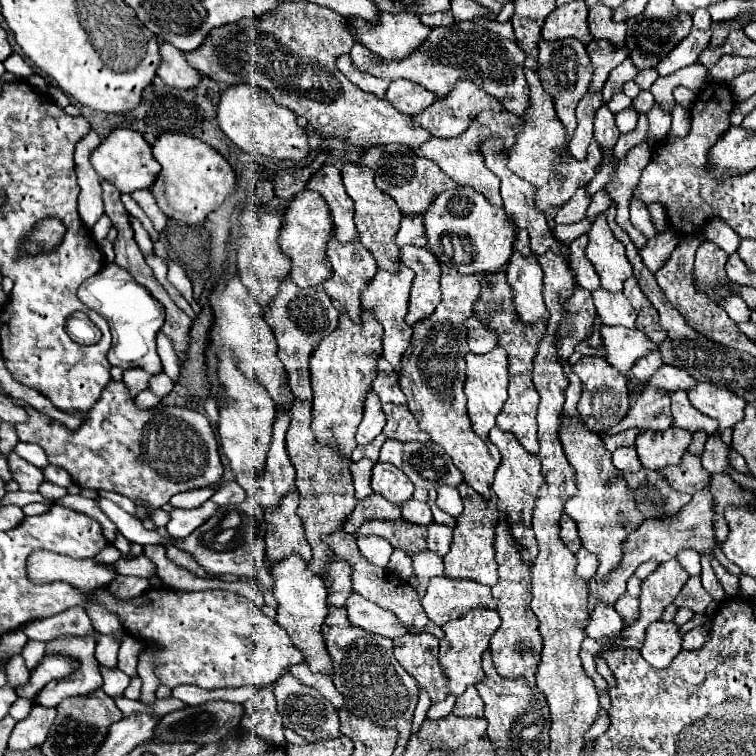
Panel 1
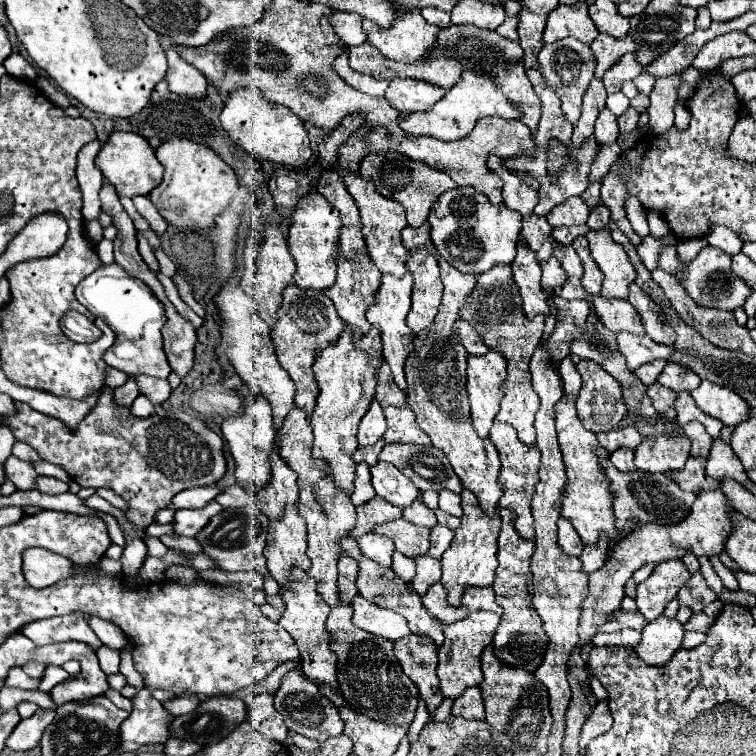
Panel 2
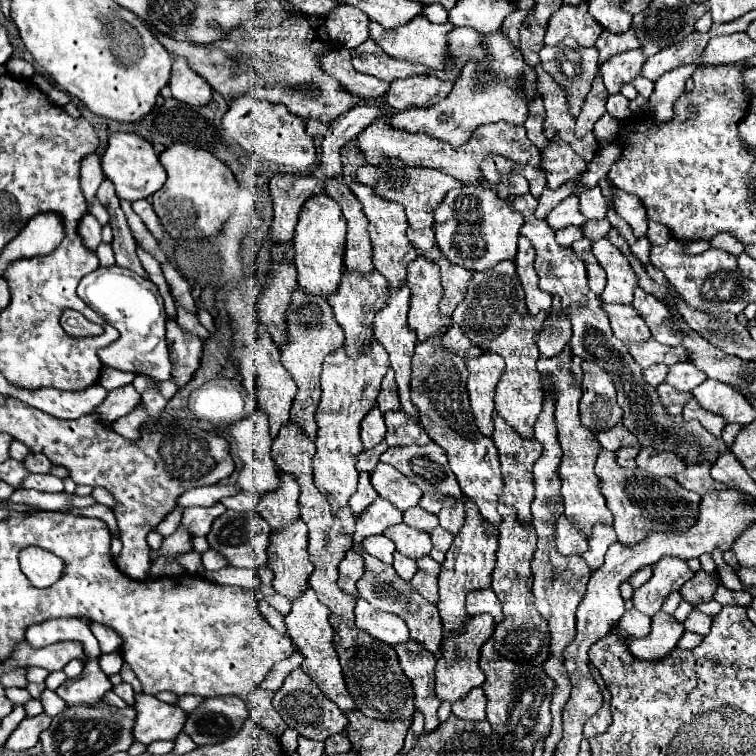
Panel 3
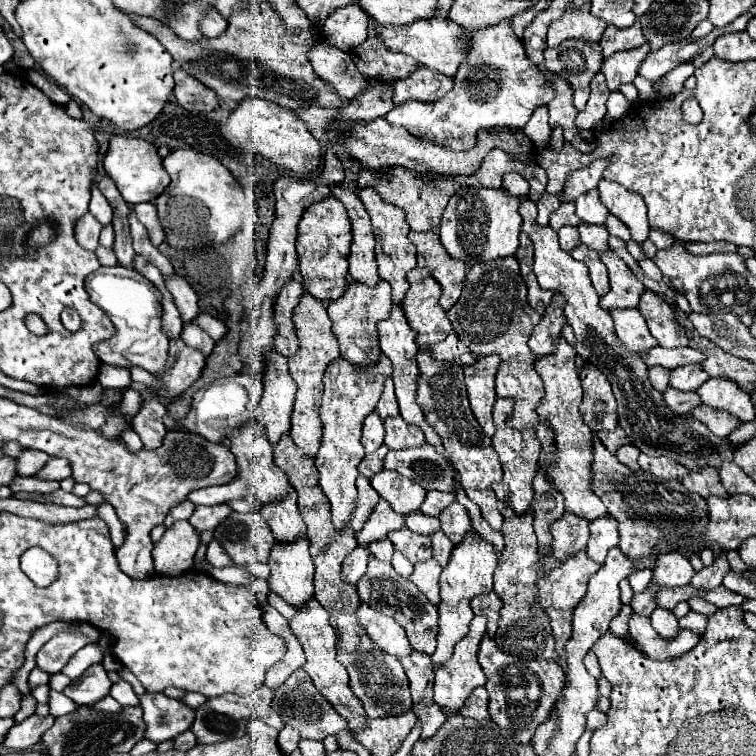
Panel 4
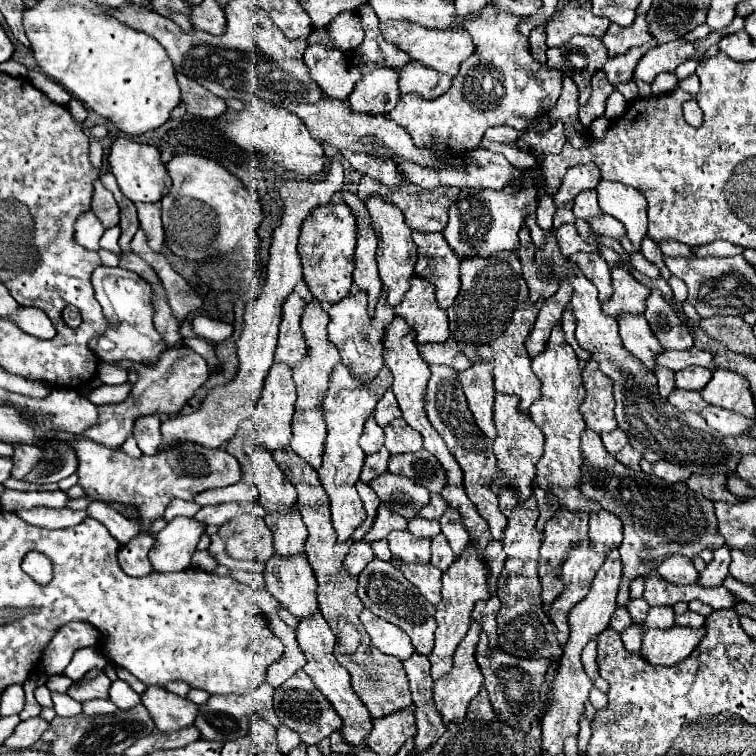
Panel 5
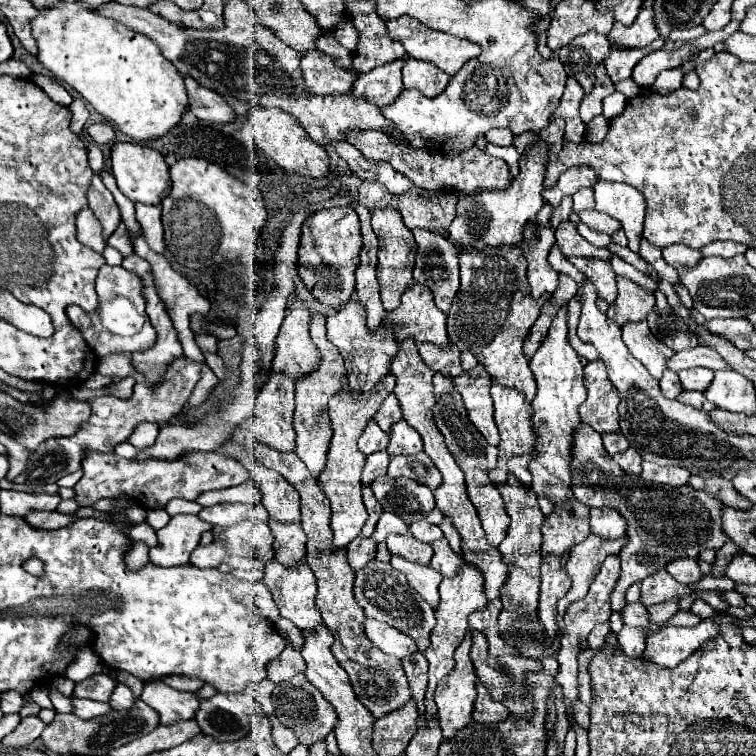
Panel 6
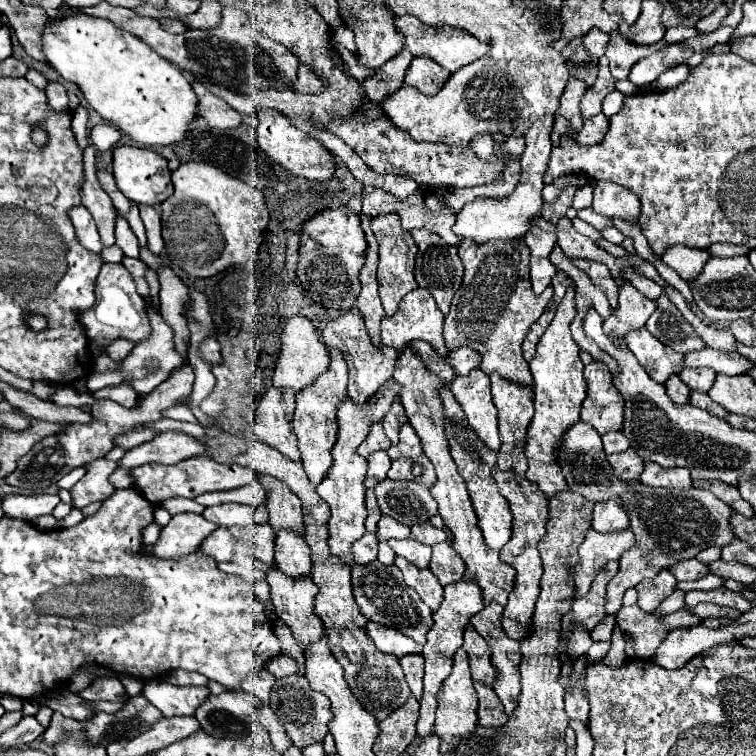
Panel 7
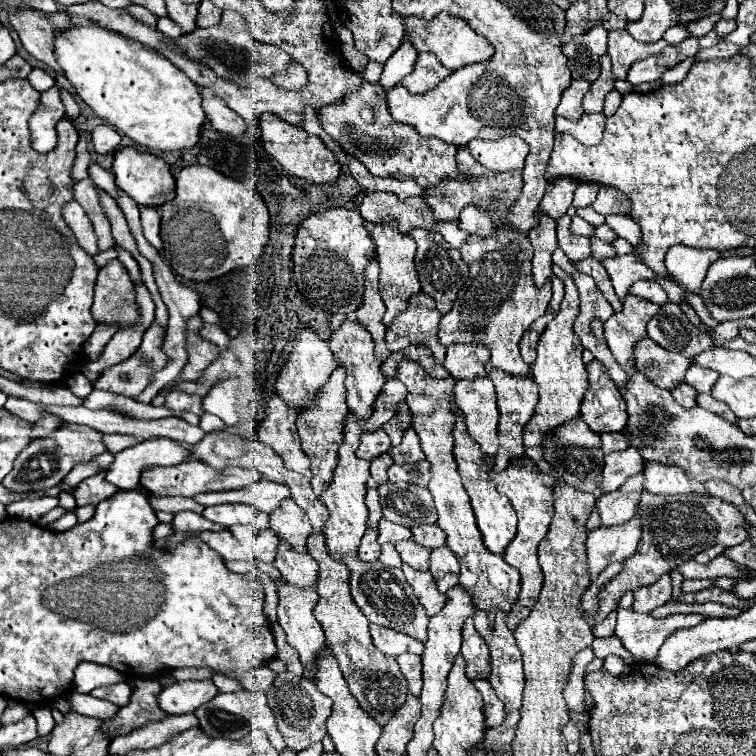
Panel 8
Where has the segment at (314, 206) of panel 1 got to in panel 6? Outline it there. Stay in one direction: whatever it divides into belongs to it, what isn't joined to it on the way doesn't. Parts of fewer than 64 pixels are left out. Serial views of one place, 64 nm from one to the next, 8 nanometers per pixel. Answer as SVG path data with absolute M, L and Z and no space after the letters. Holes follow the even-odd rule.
M336 206L322 210L302 224L298 248L298 274L304 286L318 302L338 310L352 298L356 290L354 270L358 268L360 248L362 248L360 222L352 206Z

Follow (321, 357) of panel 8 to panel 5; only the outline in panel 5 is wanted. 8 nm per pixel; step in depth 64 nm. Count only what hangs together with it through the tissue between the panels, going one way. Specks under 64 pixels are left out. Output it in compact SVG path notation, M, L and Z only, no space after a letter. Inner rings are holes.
M290 294L286 298L286 304L282 306L282 324L280 324L280 336L278 346L274 354L274 362L288 364L290 368L298 366L306 358L306 340L304 332L300 328L300 318L304 312L306 302L298 294Z

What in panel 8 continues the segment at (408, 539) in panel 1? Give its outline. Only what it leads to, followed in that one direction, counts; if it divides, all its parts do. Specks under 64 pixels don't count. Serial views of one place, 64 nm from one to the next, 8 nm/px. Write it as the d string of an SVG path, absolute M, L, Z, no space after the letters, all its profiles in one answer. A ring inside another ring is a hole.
M406 540L402 544L394 544L398 554L402 556L404 564L420 570L420 572L426 572L428 570L428 562L430 562L430 550L428 548L422 548L420 544L416 544L414 540Z

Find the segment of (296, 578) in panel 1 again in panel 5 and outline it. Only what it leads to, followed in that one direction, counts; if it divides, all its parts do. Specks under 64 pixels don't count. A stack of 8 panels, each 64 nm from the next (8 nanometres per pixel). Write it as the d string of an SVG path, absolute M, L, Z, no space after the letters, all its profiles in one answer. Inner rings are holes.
M318 612L318 616L310 616L310 620L302 620L298 622L298 628L296 628L296 638L298 638L298 644L306 656L306 666L304 666L304 672L312 678L314 686L328 698L328 702L336 708L338 716L342 718L342 728L340 728L340 736L342 740L352 746L354 750L366 750L368 744L366 744L366 734L370 732L372 728L372 716L370 712L366 710L366 706L358 700L358 696L354 694L352 686L350 686L350 674L346 672L346 668L342 668L338 664L338 660L334 658L332 650L334 650L334 642L336 642L336 636L332 634L330 626L322 620L322 614Z

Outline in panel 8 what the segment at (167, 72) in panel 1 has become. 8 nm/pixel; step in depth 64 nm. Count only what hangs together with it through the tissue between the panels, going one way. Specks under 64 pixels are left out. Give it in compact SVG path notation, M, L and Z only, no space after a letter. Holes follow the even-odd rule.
M204 88L202 96L204 96L204 108L208 114L208 120L218 132L224 132L230 136L242 136L248 132L248 124L234 110L230 110L226 102L220 96L216 96L210 88Z

